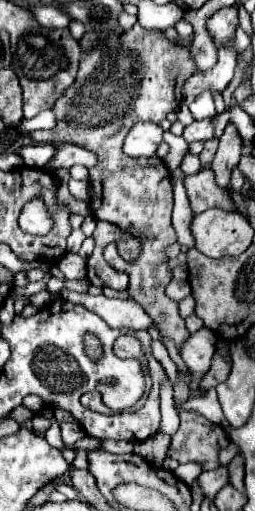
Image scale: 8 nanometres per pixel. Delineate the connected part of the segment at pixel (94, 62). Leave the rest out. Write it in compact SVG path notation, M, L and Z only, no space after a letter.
M134 24L134 28L124 34L110 34L106 48L100 46L92 50L90 56L80 62L76 82L54 106L58 118L56 126L30 134L36 142L70 142L98 154L98 164L90 168L90 206L94 216L142 238L142 254L136 262L126 262L118 254L116 242L104 248L103 256L112 268L130 276L130 298L148 312L162 338L174 340L178 350L190 338L190 332L184 318L178 314L178 302L166 296L166 286L172 280L166 248L176 242L170 220L174 206L172 182L162 160L130 158L120 154L120 148L132 124L140 120L160 122L178 108L180 96L176 96L176 86L192 74L196 74L196 66L186 48L170 44L170 40L156 30L142 32L140 26Z

